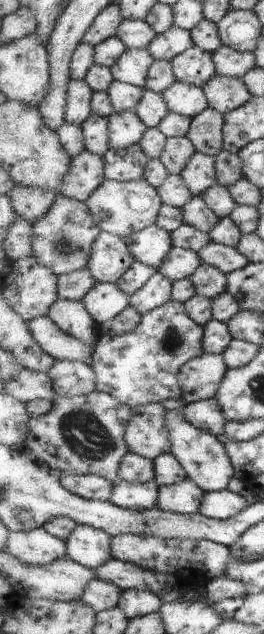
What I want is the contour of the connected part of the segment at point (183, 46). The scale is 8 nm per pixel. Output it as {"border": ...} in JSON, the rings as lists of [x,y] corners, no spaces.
{"border":[[[174,25],[166,33],[158,34],[148,49],[156,60],[171,62],[194,46],[193,32]]]}

